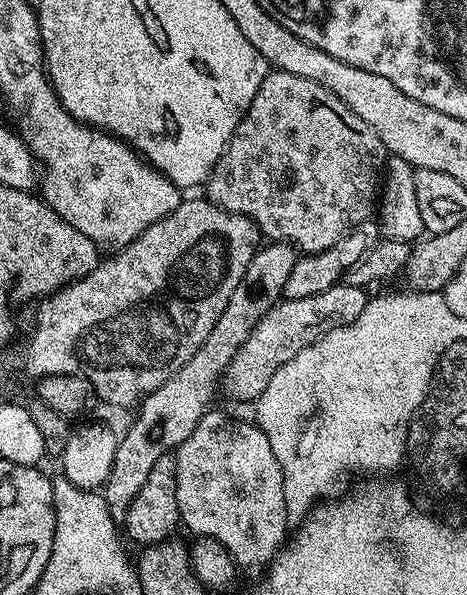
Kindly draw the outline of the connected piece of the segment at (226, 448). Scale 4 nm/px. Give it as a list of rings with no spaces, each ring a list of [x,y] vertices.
[[[209,408],[202,416],[202,420],[198,420],[198,428],[194,428],[194,432],[190,432],[190,436],[186,436],[186,440],[182,440],[182,444],[176,447],[174,451],[176,460],[176,495],[178,496],[180,521],[183,529],[189,530],[189,535],[197,538],[218,540],[218,544],[222,544],[228,549],[228,555],[232,557],[233,563],[237,567],[249,566],[250,569],[258,569],[257,571],[259,571],[261,568],[267,567],[268,563],[276,557],[276,553],[280,551],[280,547],[284,545],[290,534],[290,523],[286,512],[286,492],[282,492],[282,468],[278,464],[278,456],[274,456],[274,448],[270,448],[270,440],[266,440],[266,432],[262,432],[260,427],[251,421],[248,421],[249,423],[239,422],[238,419],[231,418],[230,415],[223,414],[222,411],[216,409]]]

